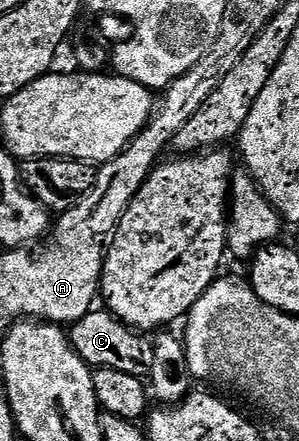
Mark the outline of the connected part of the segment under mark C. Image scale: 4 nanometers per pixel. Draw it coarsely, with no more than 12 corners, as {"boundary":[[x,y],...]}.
{"boundary":[[104,308],[71,323],[74,352],[92,370],[147,379],[151,337]]}

